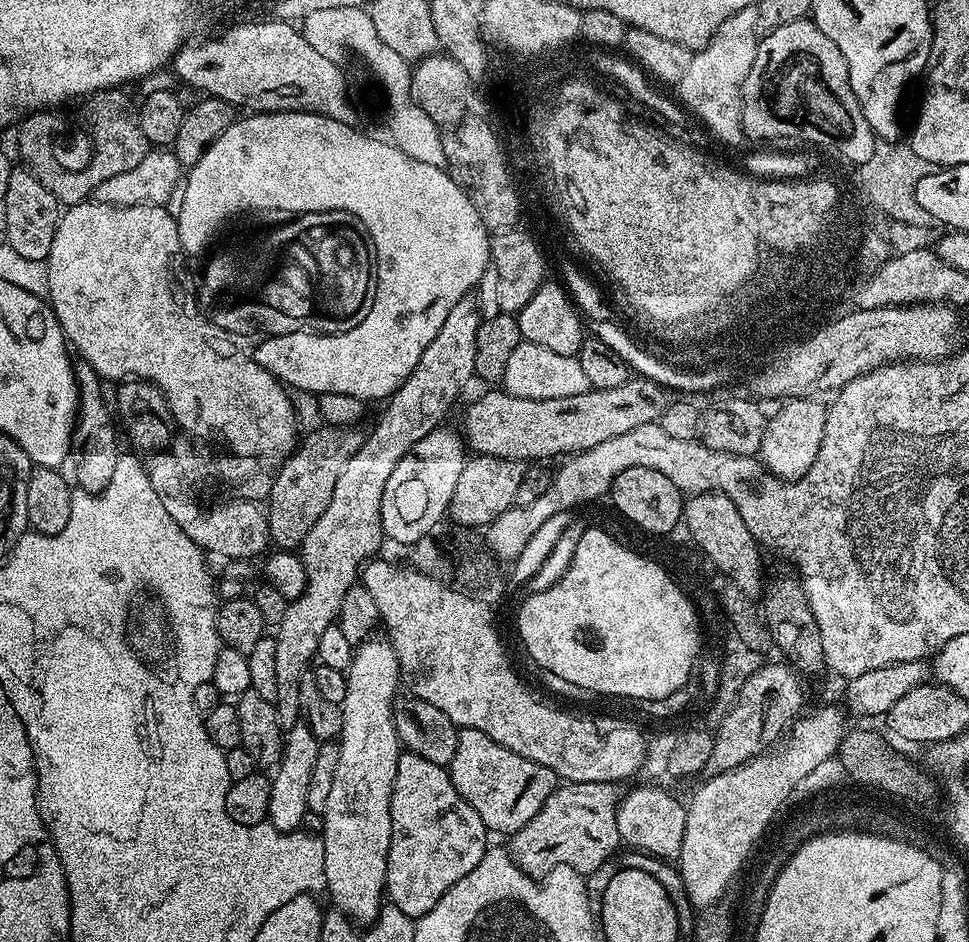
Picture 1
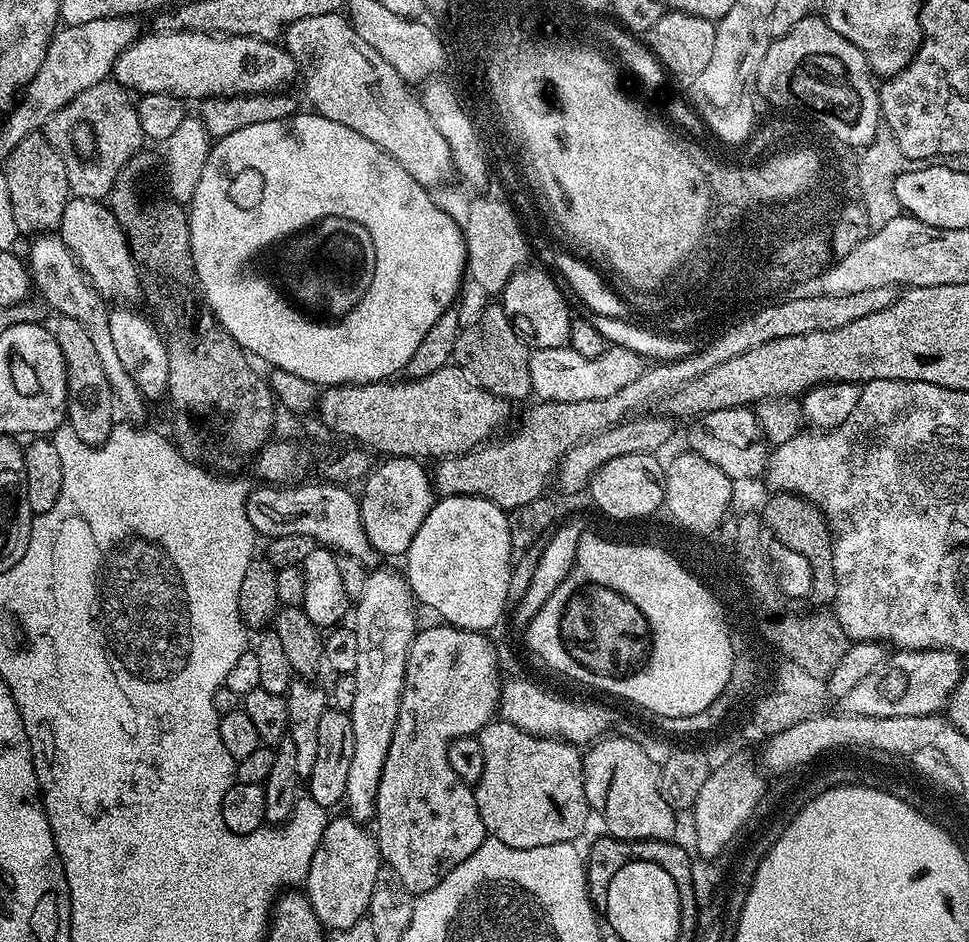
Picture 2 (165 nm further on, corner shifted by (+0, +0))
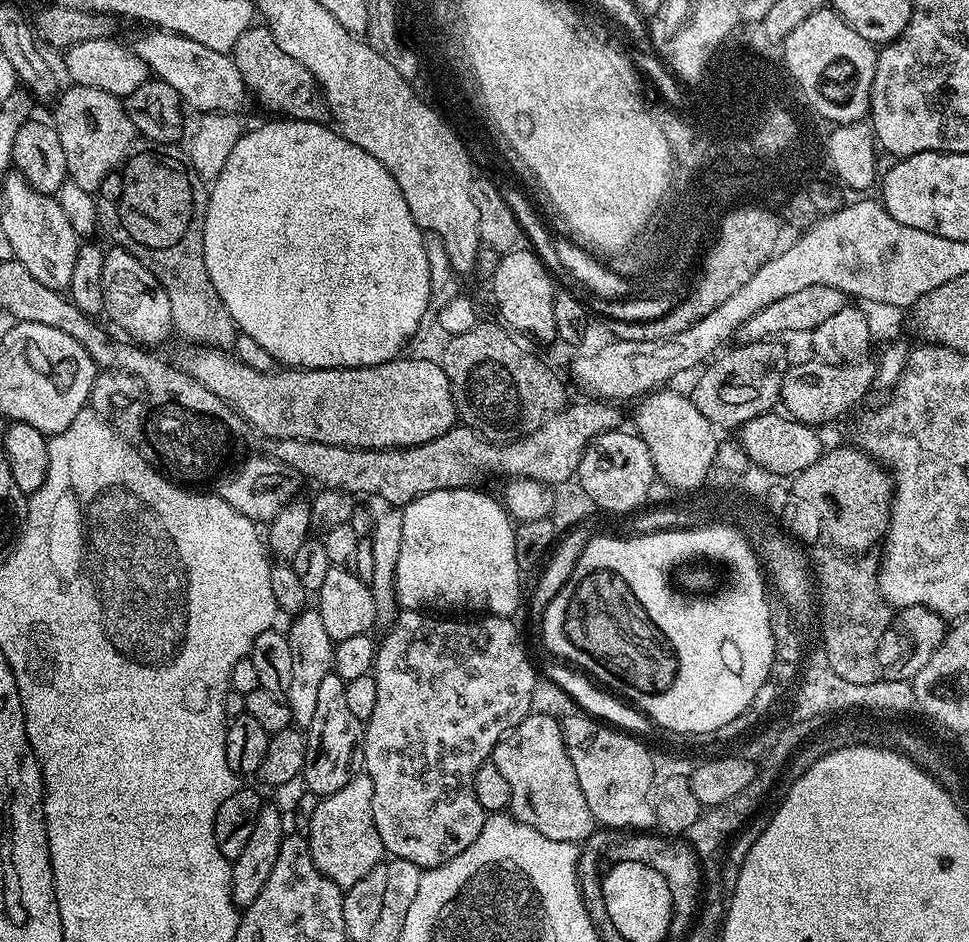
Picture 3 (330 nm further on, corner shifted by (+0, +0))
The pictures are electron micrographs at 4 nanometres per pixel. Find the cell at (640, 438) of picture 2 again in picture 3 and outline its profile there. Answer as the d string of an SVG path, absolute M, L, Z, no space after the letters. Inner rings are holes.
M773 338L749 344L737 343L736 348L721 351L699 373L701 376L697 378L696 385L690 389L694 406L698 406L704 417L720 430L739 429L750 418L773 411L780 404L784 374L790 367L790 359L780 343L779 339Z

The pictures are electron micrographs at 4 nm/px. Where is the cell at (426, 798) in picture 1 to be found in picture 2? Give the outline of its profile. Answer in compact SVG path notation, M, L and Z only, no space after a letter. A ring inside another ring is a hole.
M436 622L433 628L421 627L412 639L406 658L406 674L402 698L398 706L398 722L390 750L386 750L386 766L378 782L374 835L380 847L381 861L398 873L406 890L414 894L434 890L454 866L462 866L486 839L482 814L478 814L475 791L454 774L448 748L462 736L476 736L497 715L500 706L502 671L500 656L492 645L491 635L456 628Z

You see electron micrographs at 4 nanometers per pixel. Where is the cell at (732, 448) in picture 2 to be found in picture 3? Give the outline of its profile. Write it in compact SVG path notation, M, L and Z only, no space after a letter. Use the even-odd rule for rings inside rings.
M773 410L750 418L738 429L739 447L753 465L763 468L776 478L792 478L797 472L813 466L814 462L821 460L826 452L826 445L820 441L820 436L815 427L804 424L800 420L793 420L779 411Z

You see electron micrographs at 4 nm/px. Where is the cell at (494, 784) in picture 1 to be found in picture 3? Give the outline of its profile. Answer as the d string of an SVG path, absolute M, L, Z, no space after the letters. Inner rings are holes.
M533 711L496 743L490 762L502 770L510 786L507 811L515 820L558 842L579 845L593 835L597 823L590 814L590 806L586 806L582 786L578 786L574 762L570 762L570 754L566 754L564 730L559 719Z

